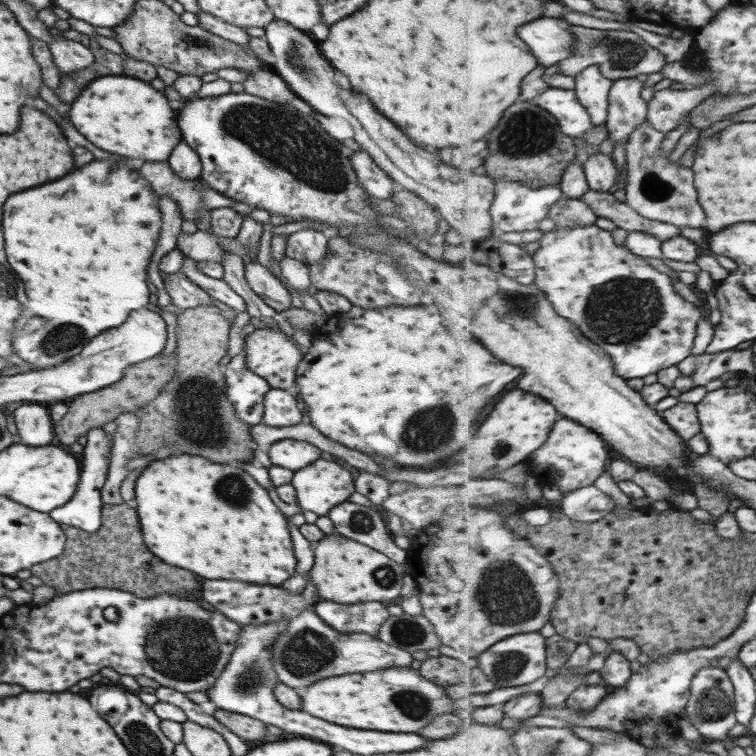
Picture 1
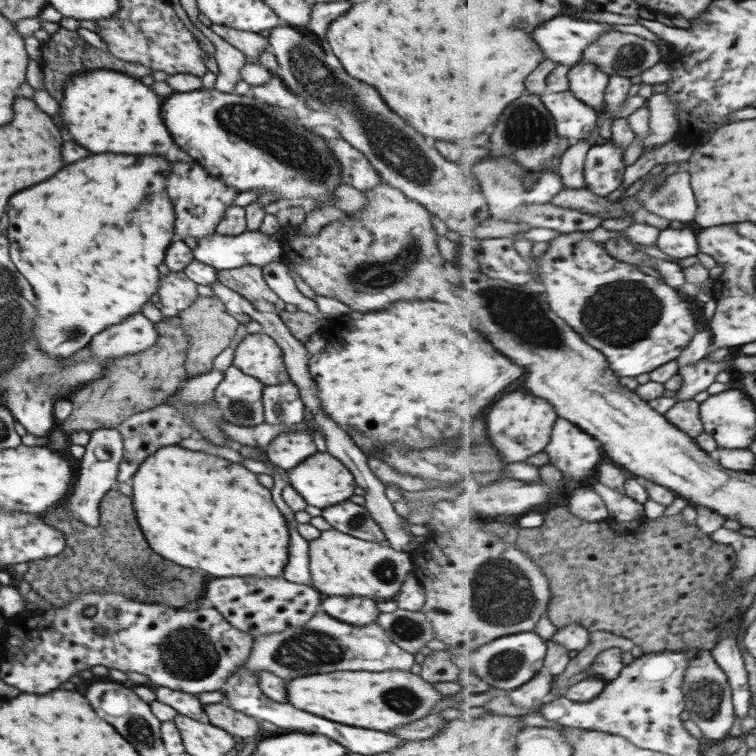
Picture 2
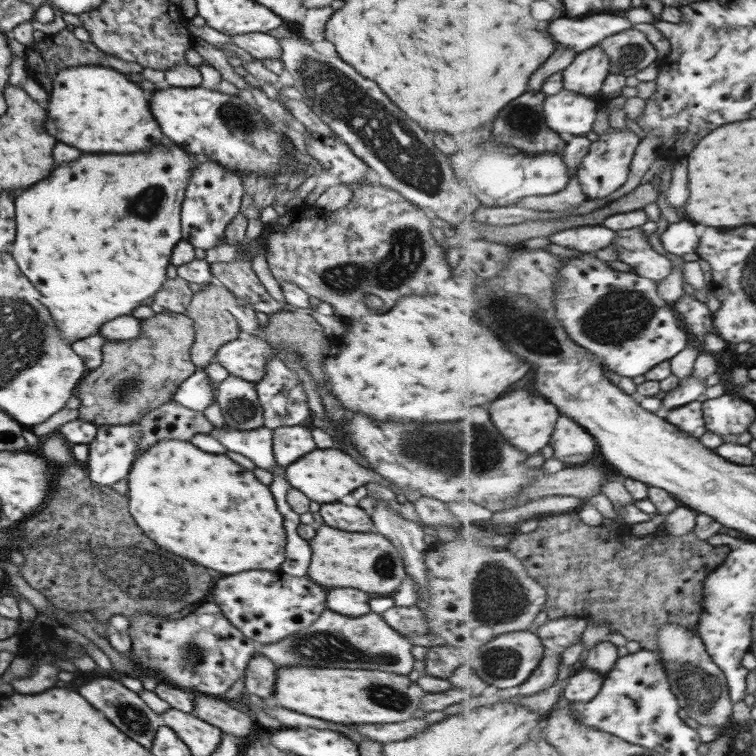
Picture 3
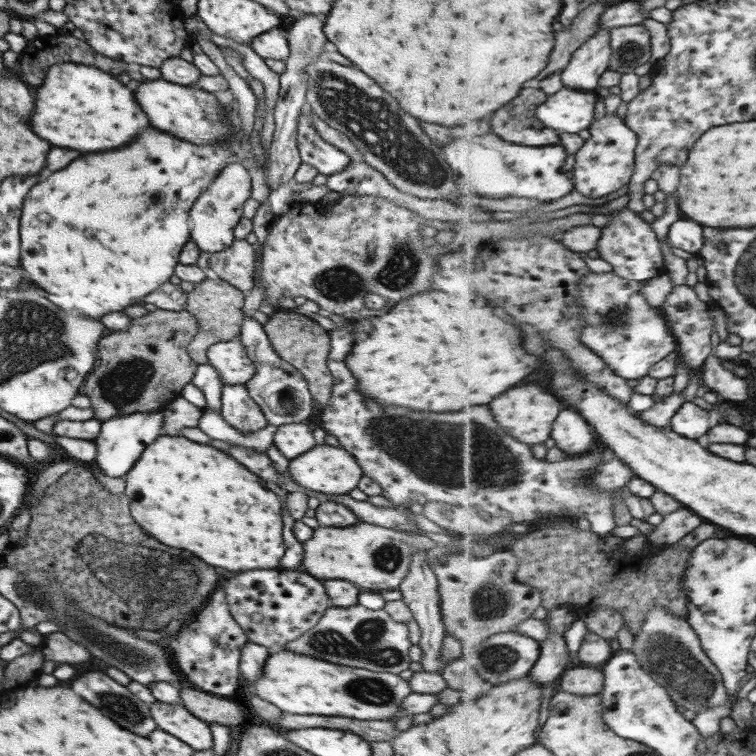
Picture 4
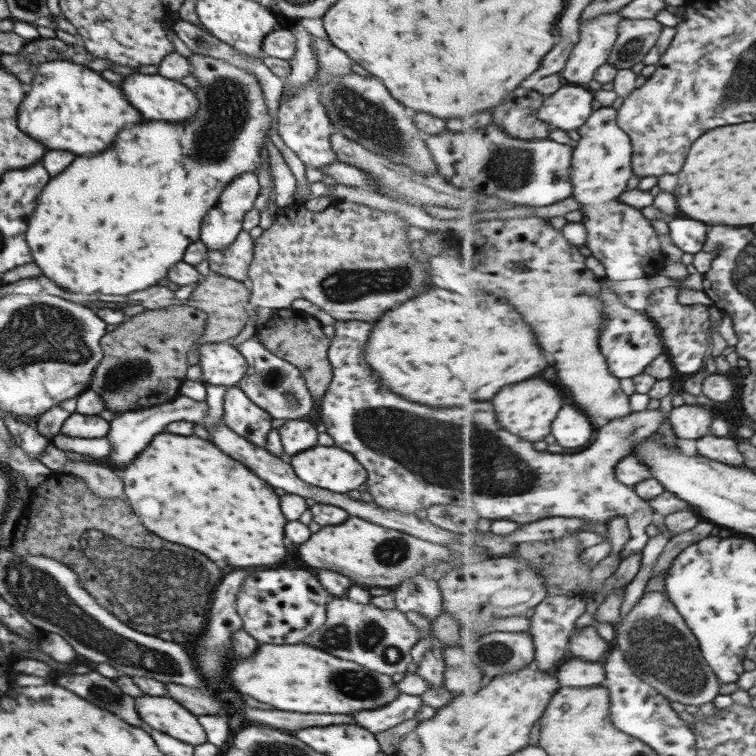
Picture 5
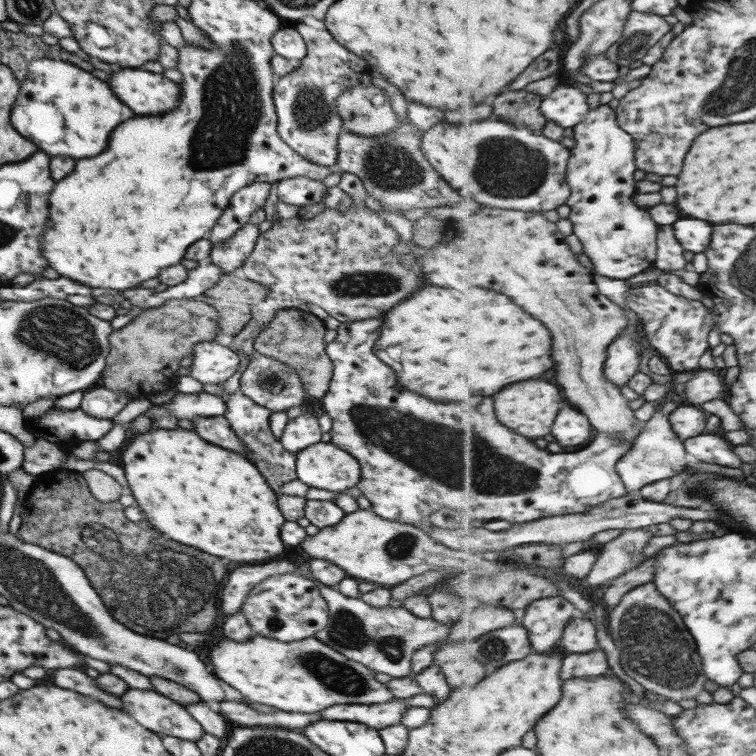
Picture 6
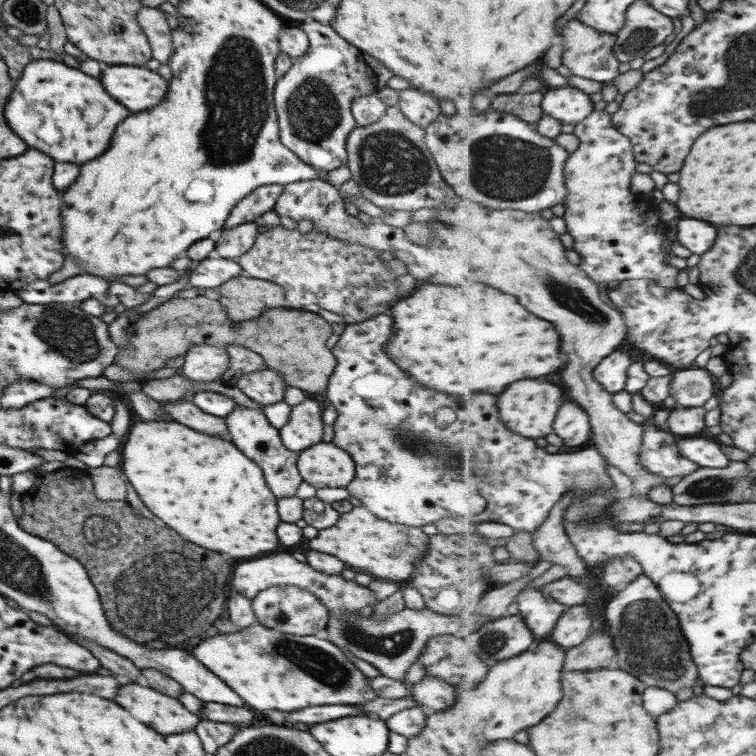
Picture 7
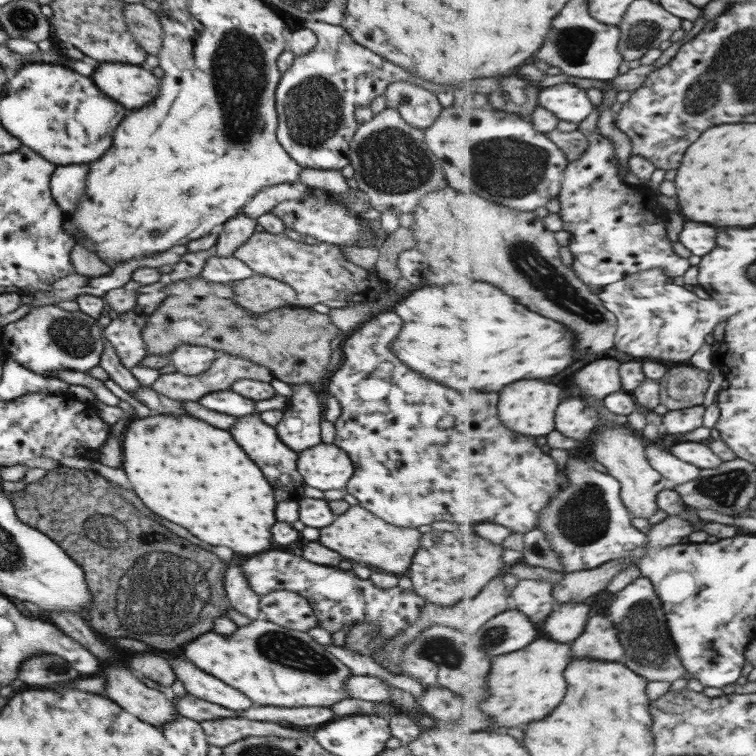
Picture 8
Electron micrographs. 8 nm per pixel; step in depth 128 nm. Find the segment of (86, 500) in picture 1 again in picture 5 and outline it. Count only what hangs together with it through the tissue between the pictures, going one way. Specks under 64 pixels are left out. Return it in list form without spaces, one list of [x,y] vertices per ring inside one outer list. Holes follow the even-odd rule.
[[[179,395],[178,398],[169,403],[162,403],[155,407],[140,409],[139,411],[128,411],[118,414],[115,419],[108,422],[110,429],[106,437],[108,437],[112,445],[108,458],[110,458],[110,462],[114,466],[127,466],[131,460],[134,460],[152,442],[154,435],[160,435],[165,431],[165,427],[168,424],[179,421],[200,424],[208,411],[209,406],[206,401],[196,401],[192,400],[192,398],[188,399]]]

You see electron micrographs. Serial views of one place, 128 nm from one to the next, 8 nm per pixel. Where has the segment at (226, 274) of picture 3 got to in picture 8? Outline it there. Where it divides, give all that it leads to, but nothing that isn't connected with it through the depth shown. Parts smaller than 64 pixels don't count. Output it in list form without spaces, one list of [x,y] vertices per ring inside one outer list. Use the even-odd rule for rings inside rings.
[[[239,213],[228,219],[217,230],[216,252],[218,257],[230,257],[231,254],[241,247],[248,238],[250,238],[256,230],[258,224],[256,217]]]

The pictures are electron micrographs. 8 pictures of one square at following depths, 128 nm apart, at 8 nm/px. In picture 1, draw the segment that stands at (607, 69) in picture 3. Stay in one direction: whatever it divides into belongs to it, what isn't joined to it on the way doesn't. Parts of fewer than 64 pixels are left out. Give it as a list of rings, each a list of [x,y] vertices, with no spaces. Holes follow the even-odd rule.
[[[600,65],[588,67],[577,78],[579,99],[591,112],[596,125],[606,125],[609,121],[611,90],[614,86],[615,80],[608,78]]]

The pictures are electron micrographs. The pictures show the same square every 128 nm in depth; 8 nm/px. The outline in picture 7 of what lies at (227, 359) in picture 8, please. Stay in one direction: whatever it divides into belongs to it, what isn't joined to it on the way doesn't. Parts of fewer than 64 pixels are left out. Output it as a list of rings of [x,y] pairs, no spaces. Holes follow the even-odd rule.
[[[237,344],[227,345],[225,349],[230,358],[230,368],[220,378],[221,382],[235,383],[244,374],[257,372],[259,367],[265,365],[262,357],[253,350],[238,346]],[[179,374],[172,378],[143,381],[143,392],[153,402],[181,401],[190,390],[196,386],[196,381],[190,381],[187,377]]]

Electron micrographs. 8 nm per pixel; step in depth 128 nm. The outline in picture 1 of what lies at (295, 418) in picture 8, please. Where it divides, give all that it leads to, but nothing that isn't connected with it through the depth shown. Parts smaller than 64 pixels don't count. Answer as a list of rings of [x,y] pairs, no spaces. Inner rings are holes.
[[[286,439],[275,442],[267,450],[271,464],[297,471],[320,458],[320,448],[304,441]]]

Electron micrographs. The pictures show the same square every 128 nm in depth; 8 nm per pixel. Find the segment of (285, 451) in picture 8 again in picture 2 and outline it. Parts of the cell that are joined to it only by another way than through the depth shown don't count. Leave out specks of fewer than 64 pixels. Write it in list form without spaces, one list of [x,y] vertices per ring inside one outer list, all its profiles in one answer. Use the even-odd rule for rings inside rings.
[[[232,365],[214,392],[214,401],[225,421],[242,427],[265,423],[262,392],[265,385]]]

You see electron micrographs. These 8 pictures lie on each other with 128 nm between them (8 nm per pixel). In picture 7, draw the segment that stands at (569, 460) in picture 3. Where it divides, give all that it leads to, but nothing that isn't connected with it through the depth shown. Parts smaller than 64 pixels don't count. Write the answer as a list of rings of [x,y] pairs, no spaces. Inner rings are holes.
[[[576,402],[564,404],[560,416],[556,420],[556,432],[560,440],[570,446],[582,446],[586,442],[592,443],[592,424],[588,410]]]

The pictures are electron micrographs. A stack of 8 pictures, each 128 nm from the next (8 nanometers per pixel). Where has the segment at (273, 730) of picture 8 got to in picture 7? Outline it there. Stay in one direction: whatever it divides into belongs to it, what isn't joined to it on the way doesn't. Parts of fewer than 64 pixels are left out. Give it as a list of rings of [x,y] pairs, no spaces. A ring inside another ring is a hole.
[[[199,720],[194,729],[202,741],[206,754],[215,754],[216,750],[228,744],[242,728],[244,724],[240,726],[232,723]]]

